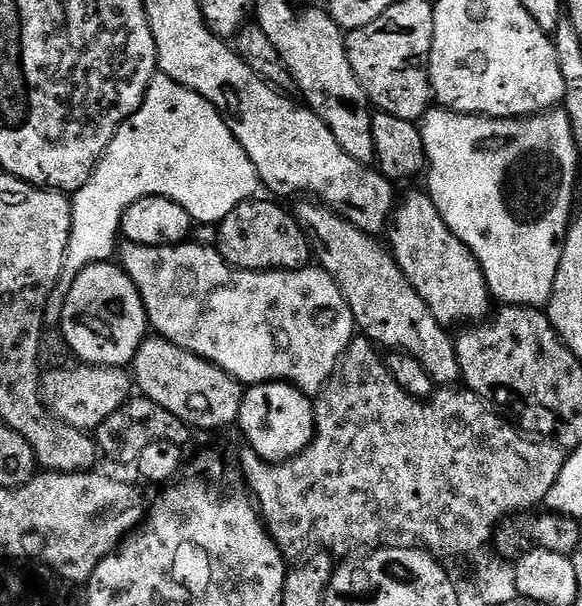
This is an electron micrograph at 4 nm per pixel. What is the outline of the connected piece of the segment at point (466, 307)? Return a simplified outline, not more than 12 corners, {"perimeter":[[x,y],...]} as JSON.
{"perimeter":[[428,193],[400,196],[388,250],[443,325],[490,314],[471,249]]}

